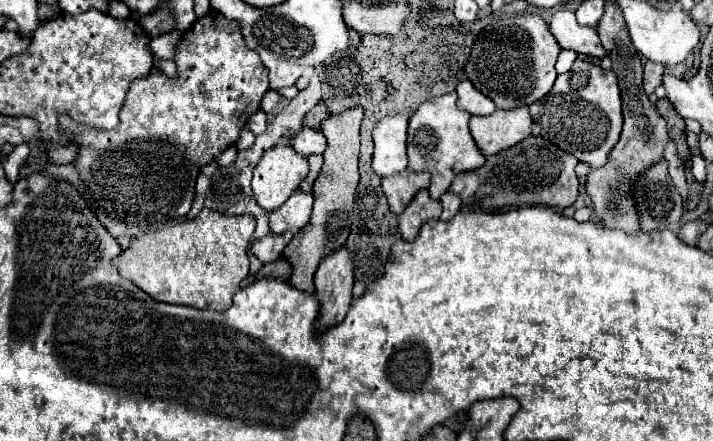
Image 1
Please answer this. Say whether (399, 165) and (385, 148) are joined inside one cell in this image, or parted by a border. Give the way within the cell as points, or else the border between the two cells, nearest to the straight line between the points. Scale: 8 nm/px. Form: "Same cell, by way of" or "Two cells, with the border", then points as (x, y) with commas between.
Same cell, by way of (392, 156)

